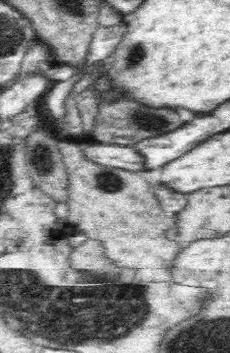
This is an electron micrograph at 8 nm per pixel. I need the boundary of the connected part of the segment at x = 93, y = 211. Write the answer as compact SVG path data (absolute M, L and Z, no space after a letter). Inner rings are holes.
M77 140L60 142L56 146L69 176L70 224L82 230L90 240L98 240L106 258L118 268L172 268L186 244L166 236L168 230L176 228L176 222L160 208L152 186L136 171L100 167L84 159L82 146ZM136 186L140 186L140 190ZM134 232L138 232L138 238L134 238ZM122 248L130 248L130 254L124 254L124 264Z

